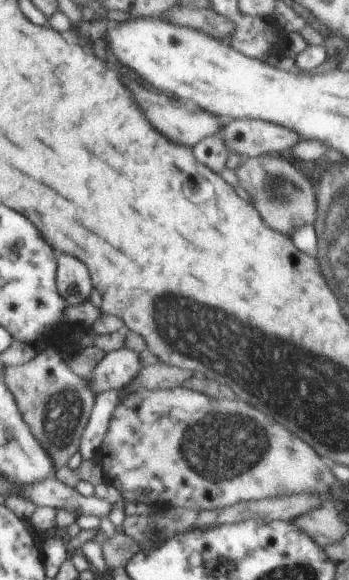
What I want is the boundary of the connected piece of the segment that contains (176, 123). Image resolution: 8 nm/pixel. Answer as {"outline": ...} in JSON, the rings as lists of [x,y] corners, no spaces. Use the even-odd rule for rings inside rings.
{"outline":[[[124,78],[123,81],[128,86],[128,90],[132,92],[133,99],[139,104],[140,110],[147,116],[150,125],[155,128],[156,132],[164,134],[165,137],[171,139],[172,142],[178,142],[180,146],[194,146],[198,144],[200,138],[214,135],[214,132],[218,130],[218,120],[216,120],[214,116],[210,116],[210,114],[206,114],[206,112],[198,116],[198,114],[194,112],[196,118],[190,118],[190,116],[186,114],[186,110],[184,110],[178,102],[174,102],[174,98],[168,98],[166,94],[162,93],[158,96],[156,90],[142,88],[142,86],[140,86],[138,82],[134,82],[134,80],[132,80],[132,82],[126,82],[126,78]],[[192,120],[196,120],[196,122],[192,122]]]}

